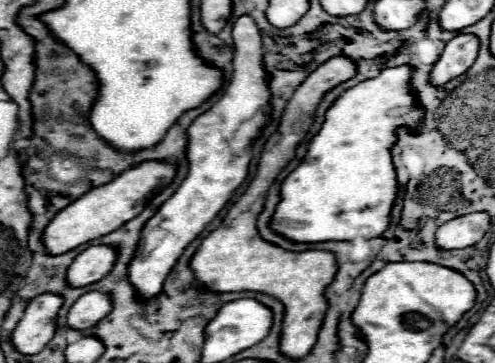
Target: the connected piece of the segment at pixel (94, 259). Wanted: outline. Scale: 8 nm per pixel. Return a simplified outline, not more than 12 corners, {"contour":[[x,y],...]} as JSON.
{"contour":[[91,245],[71,263],[67,281],[85,287],[113,269],[115,247]]}

